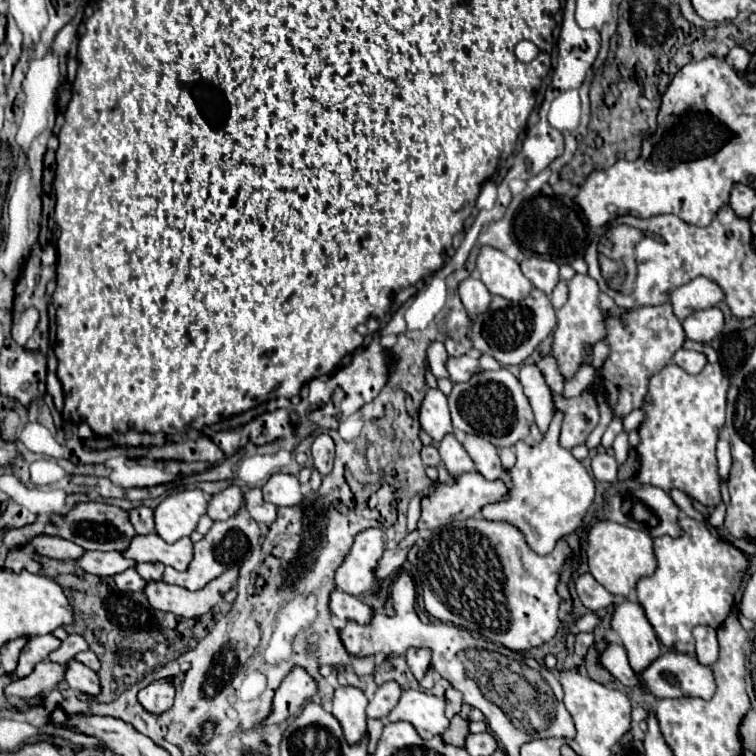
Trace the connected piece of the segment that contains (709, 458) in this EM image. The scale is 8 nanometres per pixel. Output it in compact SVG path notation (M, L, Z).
M668 363L662 371L652 375L648 383L648 393L644 399L644 421L638 427L640 443L636 447L640 457L640 469L636 473L636 481L660 487L664 491L670 491L670 487L676 487L690 497L698 499L706 507L716 507L720 503L720 477L716 467L716 443L720 439L720 433L724 429L724 417L726 417L726 391L730 387L728 377L724 375L724 369L720 363L706 363L706 367L698 375L688 375L678 365Z

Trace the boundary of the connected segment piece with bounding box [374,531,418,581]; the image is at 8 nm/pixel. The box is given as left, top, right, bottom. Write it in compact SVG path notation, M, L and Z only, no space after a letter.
M416 531L414 533L408 533L398 545L392 545L392 547L388 547L384 551L384 555L382 555L382 559L380 559L380 563L376 565L376 571L374 571L376 579L384 581L384 579L388 579L390 575L394 575L402 567L402 563L406 561L408 549L414 545L416 537L418 537Z

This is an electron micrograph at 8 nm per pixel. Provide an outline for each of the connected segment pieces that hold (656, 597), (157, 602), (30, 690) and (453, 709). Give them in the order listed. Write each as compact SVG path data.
M680 517L680 529L682 535L672 539L672 537L656 537L654 539L654 555L656 555L656 571L650 577L642 577L636 585L636 599L644 607L646 617L650 625L654 627L658 639L662 645L668 649L676 649L682 653L692 655L694 653L694 637L692 629L696 625L710 625L710 627L720 627L734 607L736 593L742 585L742 579L748 569L748 557L736 549L732 543L724 541L722 537L716 537L708 531L708 527L696 519L690 517Z
M238 569L226 571L198 591L188 591L180 585L168 585L164 581L148 581L144 587L144 595L158 611L170 611L186 619L200 617L222 601L222 595L232 587L236 575Z
M40 661L34 667L32 675L12 681L4 689L4 695L20 697L20 699L38 697L38 695L46 693L48 689L54 689L56 683L62 681L62 675L64 675L64 665L58 665L58 663L52 663L52 661Z
M450 687L450 689L446 689L444 697L446 697L446 717L452 719L462 707L462 693L456 691L454 687Z

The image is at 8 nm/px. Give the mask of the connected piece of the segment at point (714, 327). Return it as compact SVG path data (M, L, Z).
M704 309L696 311L690 317L682 321L684 333L690 341L700 341L700 343L710 343L724 327L724 315L720 309Z

